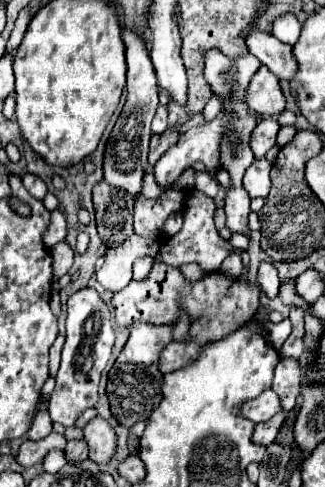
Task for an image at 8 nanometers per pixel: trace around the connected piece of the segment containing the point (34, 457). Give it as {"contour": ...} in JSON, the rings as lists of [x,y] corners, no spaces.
{"contour":[[[51,431],[47,437],[39,439],[39,441],[31,441],[31,439],[25,439],[21,449],[19,449],[19,455],[17,455],[17,461],[23,465],[23,467],[31,467],[35,463],[43,463],[43,459],[47,457],[49,451],[53,449],[65,449],[65,437]]]}

